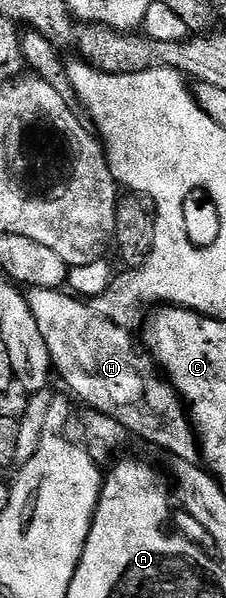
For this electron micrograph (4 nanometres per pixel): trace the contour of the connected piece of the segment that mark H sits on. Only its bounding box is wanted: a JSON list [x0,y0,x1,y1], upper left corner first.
[25,288,200,464]

